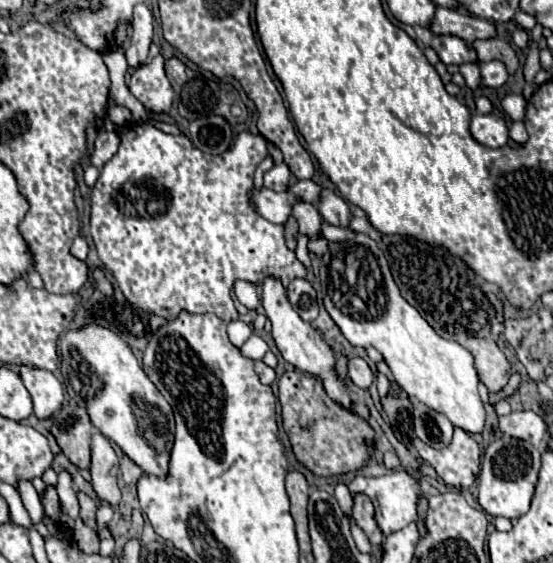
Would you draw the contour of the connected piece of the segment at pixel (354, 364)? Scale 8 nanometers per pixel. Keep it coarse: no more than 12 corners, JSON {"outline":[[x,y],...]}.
{"outline":[[361,357],[347,363],[347,377],[361,389],[373,381],[373,371]]}

